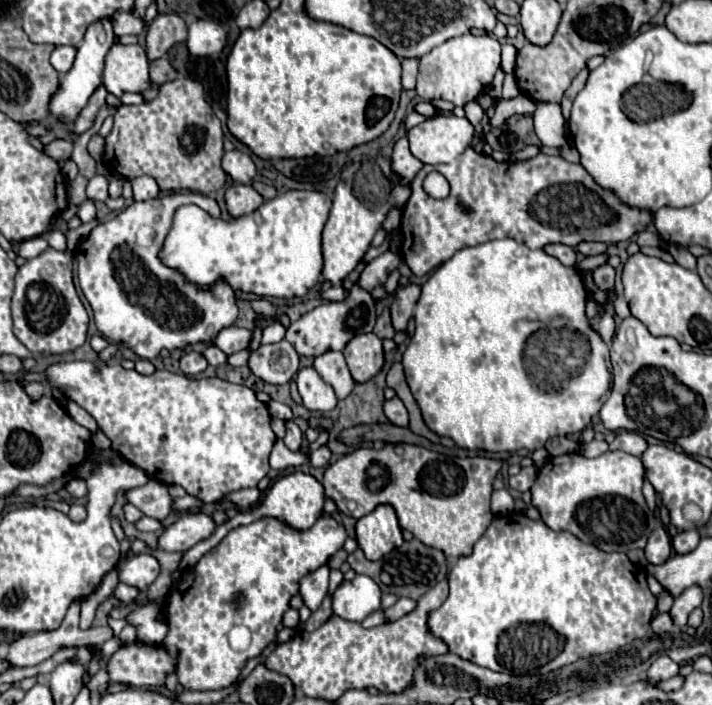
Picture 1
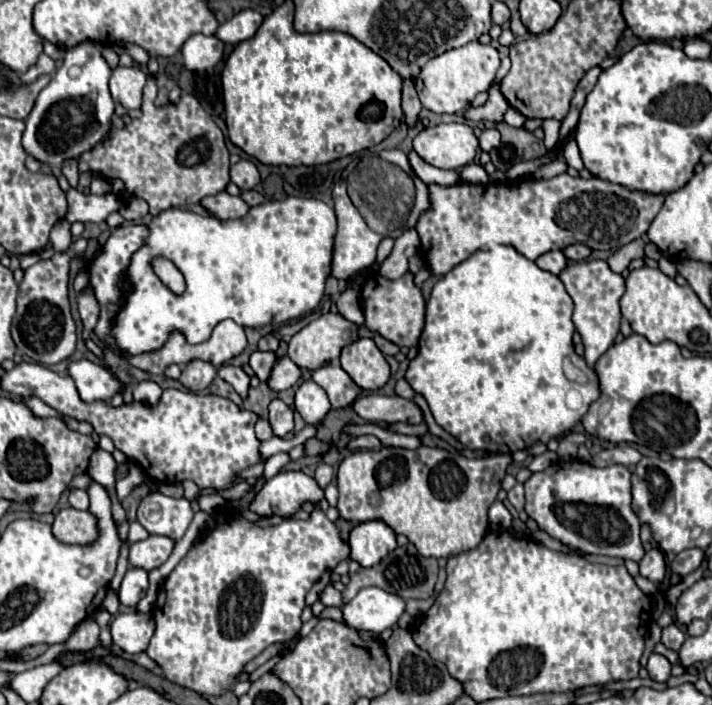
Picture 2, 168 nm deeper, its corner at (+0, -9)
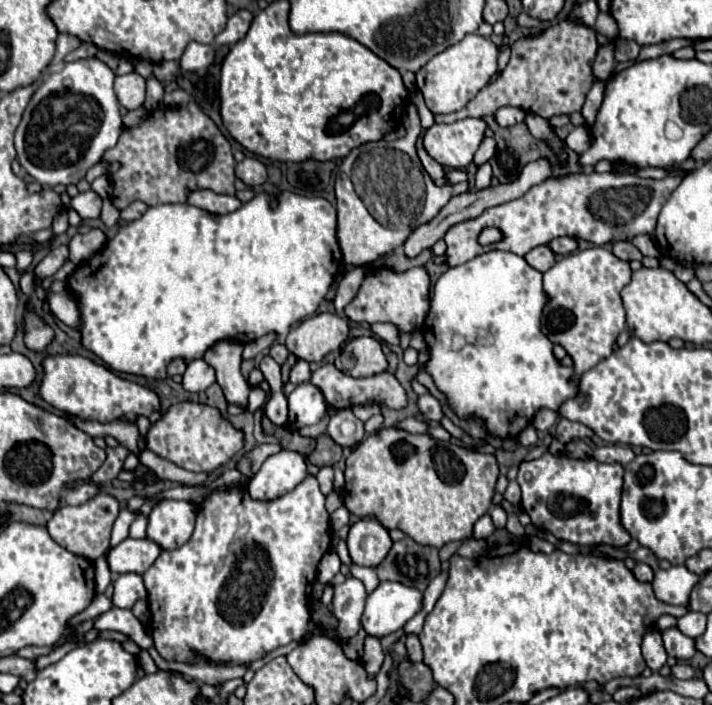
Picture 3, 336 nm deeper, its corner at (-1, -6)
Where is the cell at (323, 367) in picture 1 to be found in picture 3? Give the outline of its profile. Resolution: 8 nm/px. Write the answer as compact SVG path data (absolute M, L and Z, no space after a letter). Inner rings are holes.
M325 363L317 371L313 371L311 383L315 387L319 387L321 393L325 395L325 401L337 409L347 409L347 407L353 407L359 403L387 403L387 407L393 407L393 409L401 409L407 405L407 395L403 391L403 387L387 371L373 375L373 377L365 377L365 379L353 379L351 375L341 373L333 363Z

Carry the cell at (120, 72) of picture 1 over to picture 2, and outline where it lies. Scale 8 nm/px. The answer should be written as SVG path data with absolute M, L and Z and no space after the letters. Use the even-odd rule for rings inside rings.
M114 68L110 78L110 92L114 102L122 104L124 108L140 108L142 104L142 88L146 84L146 74L138 68Z

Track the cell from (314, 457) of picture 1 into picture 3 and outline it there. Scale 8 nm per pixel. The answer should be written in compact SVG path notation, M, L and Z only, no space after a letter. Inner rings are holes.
M321 467L315 477L319 481L319 487L321 487L323 495L327 495L329 491L333 491L333 469L331 467Z

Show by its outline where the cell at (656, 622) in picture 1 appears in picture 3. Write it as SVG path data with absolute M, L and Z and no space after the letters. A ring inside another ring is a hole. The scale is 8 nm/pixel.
M671 627L671 629L665 629L663 633L663 643L665 643L665 649L671 657L675 659L691 659L693 653L695 653L695 647L693 647L693 639L683 635L677 627Z

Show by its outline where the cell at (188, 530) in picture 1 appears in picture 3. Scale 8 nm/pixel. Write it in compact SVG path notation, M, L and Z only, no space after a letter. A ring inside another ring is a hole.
M127 537L115 549L109 551L109 569L113 573L139 573L143 575L161 555L161 547L151 539Z

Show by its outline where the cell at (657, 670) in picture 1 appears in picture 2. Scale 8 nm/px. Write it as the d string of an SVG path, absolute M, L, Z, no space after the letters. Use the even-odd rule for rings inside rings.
M656 652L650 654L646 670L648 670L648 674L650 674L650 678L652 678L654 682L666 682L666 680L670 678L670 668L672 668L672 666L670 666L670 662L666 660L666 656L656 654Z

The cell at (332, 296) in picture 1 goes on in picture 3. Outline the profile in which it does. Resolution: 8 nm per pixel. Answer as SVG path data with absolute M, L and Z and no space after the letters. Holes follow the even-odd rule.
M373 323L371 325L371 331L379 337L379 339L383 339L383 341L387 341L389 345L399 345L399 333L397 333L397 329L395 329L395 325L385 325L385 323Z

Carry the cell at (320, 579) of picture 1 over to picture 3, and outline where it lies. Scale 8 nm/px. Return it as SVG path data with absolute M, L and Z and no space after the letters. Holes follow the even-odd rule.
M347 577L345 583L335 587L331 609L333 615L339 619L337 633L341 635L341 639L351 639L357 635L365 607L365 597L367 597L365 587L355 577Z

